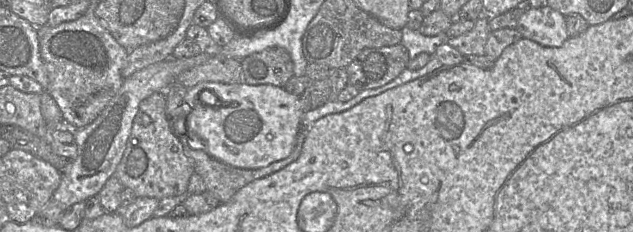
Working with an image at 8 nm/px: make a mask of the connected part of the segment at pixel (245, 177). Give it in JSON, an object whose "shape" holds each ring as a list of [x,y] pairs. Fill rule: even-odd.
{"shape":[[[301,125],[292,153],[287,158],[260,169],[233,167],[213,158],[205,150],[192,146],[190,146],[192,152],[186,152],[186,155],[194,161],[194,172],[202,177],[206,191],[223,204],[245,185],[267,177],[295,162],[301,154],[307,131],[308,127]]]}

